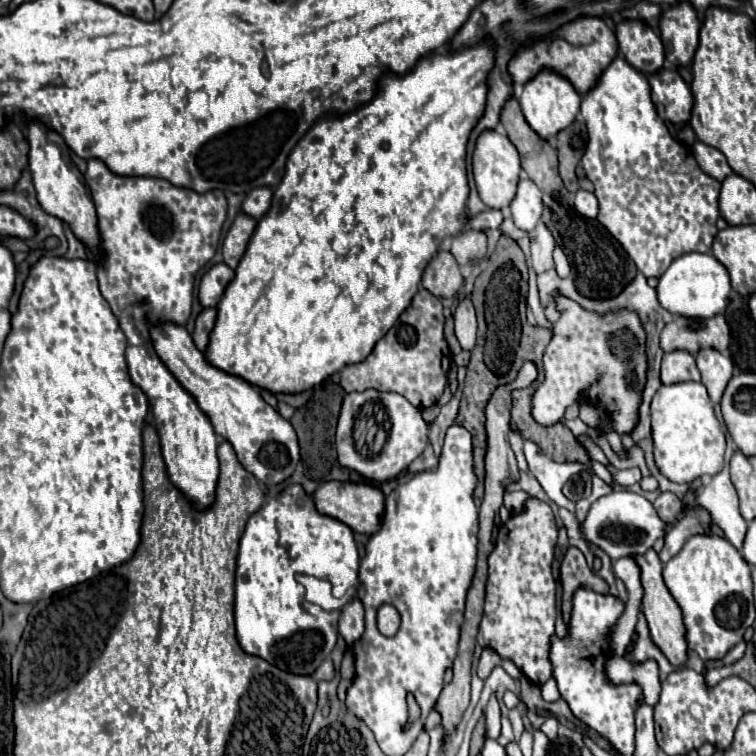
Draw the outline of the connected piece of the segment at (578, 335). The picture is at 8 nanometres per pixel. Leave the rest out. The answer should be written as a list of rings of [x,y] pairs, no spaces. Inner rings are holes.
[[[555,292],[555,308],[561,312],[561,318],[551,328],[553,336],[543,356],[545,380],[533,396],[533,418],[543,426],[555,424],[563,418],[569,406],[573,406],[577,400],[583,398],[605,414],[605,418],[611,422],[611,428],[619,436],[631,434],[639,420],[637,414],[641,406],[641,390],[645,386],[645,376],[647,376],[647,356],[645,356],[647,334],[639,316],[625,308],[607,314],[591,312],[561,292]],[[623,328],[631,330],[633,336],[637,338],[637,350],[633,352],[631,362],[617,356],[611,350],[611,342],[609,342],[609,336],[613,336],[617,330]],[[627,370],[637,372],[639,394],[635,388],[627,386],[625,382]]]

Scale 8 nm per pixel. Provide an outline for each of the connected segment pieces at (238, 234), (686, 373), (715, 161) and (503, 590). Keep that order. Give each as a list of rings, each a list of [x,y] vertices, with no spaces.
[[[243,212],[237,214],[237,218],[231,224],[231,228],[229,228],[227,236],[225,236],[225,242],[223,242],[223,260],[225,260],[225,264],[229,268],[235,268],[239,264],[255,226],[257,226],[255,218],[249,218]]]
[[[675,350],[663,356],[661,364],[661,382],[663,384],[677,384],[685,380],[701,380],[701,374],[695,364],[695,356],[685,350]]]
[[[695,142],[693,144],[693,156],[697,160],[697,164],[701,166],[701,170],[705,170],[705,174],[717,178],[719,182],[723,182],[733,170],[727,164],[727,158],[713,146],[707,146],[703,142]]]
[[[527,498],[521,512],[511,514],[511,518],[501,526],[495,542],[495,550],[489,556],[489,580],[485,594],[485,614],[479,626],[477,642],[483,648],[495,650],[503,660],[511,660],[531,682],[543,684],[553,676],[553,666],[549,660],[551,654],[551,636],[555,634],[555,580],[551,574],[553,550],[557,544],[557,526],[549,504]]]

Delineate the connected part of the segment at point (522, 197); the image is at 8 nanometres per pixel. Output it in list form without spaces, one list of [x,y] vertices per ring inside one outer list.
[[[521,178],[517,186],[517,194],[509,208],[517,228],[531,232],[537,226],[541,218],[541,210],[543,210],[539,188],[529,178]]]

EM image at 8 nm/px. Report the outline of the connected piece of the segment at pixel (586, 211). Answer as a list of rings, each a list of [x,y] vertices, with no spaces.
[[[577,190],[577,194],[575,194],[575,208],[577,208],[577,212],[581,212],[587,218],[595,218],[597,212],[599,212],[595,194],[587,192],[587,190]]]

